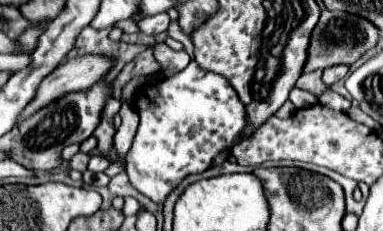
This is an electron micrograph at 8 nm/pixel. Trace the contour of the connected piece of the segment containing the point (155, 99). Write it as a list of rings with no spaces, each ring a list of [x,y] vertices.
[[[194,60],[174,76],[150,82],[148,94],[140,92],[134,106],[140,116],[140,126],[126,156],[126,172],[130,176],[132,186],[158,204],[162,204],[170,190],[176,188],[186,176],[202,174],[204,170],[208,170],[212,166],[212,160],[216,160],[216,156],[220,156],[224,148],[232,152],[236,144],[246,140],[244,130],[248,126],[248,114],[244,112],[244,104],[240,104],[236,90],[232,88],[232,84],[228,84],[224,76],[204,72]]]

